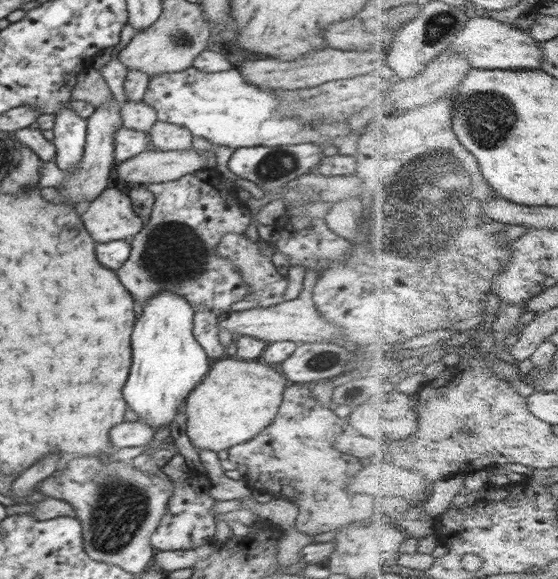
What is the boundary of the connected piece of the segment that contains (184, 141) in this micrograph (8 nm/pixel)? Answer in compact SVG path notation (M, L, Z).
M157 120L148 131L153 147L159 151L185 151L194 149L192 133L179 125Z

